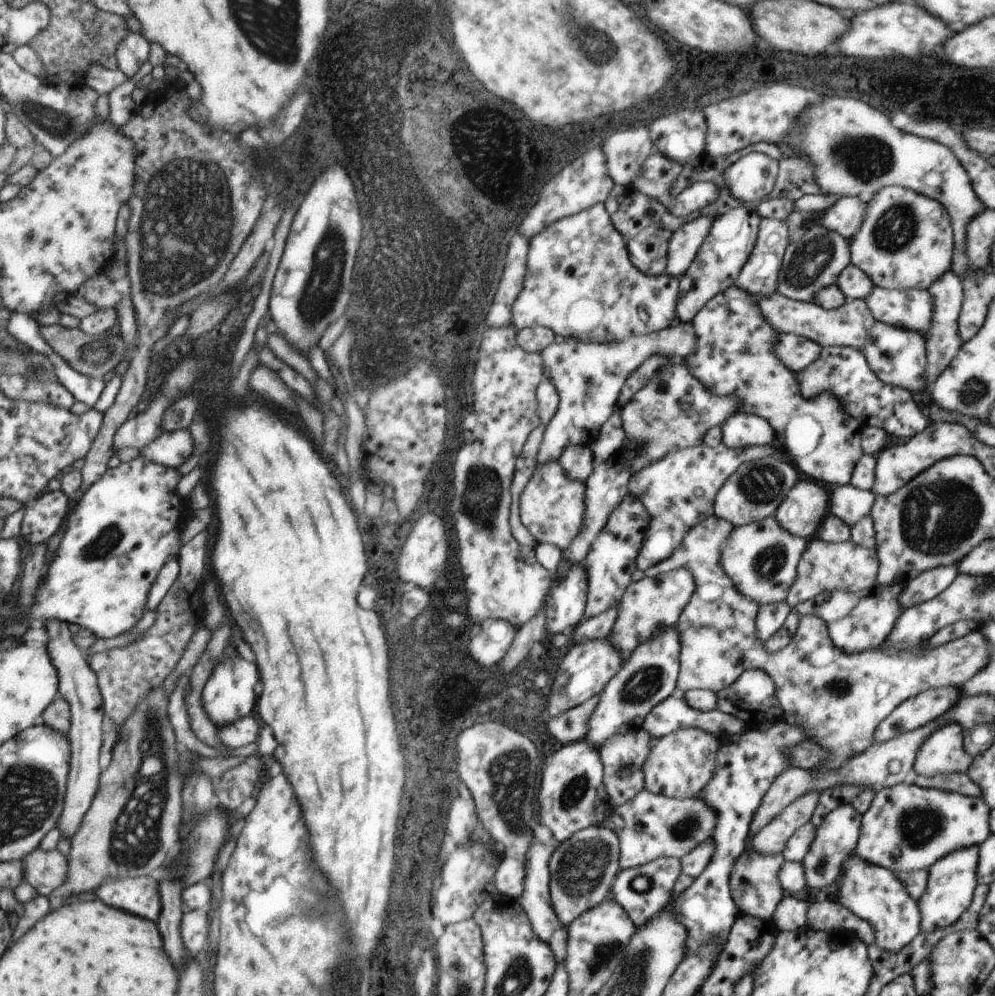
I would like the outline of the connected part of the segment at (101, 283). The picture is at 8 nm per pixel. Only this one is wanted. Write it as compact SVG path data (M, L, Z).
M105 274L91 278L79 288L79 296L97 306L99 310L113 310L125 296L117 290L115 282Z

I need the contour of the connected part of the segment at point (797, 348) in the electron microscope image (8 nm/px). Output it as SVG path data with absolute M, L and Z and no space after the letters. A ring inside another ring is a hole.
M779 334L779 342L775 344L777 358L791 370L791 372L803 372L809 364L813 364L819 354L821 346L813 340L791 336L791 334Z

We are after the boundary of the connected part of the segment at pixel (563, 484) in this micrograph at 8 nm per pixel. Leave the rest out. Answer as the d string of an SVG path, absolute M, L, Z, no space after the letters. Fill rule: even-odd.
M559 460L545 462L543 466L535 466L529 482L525 484L519 498L519 520L531 538L539 544L539 548L565 550L573 540L577 540L577 532L581 532L585 514L585 482L569 480L565 468L559 466Z

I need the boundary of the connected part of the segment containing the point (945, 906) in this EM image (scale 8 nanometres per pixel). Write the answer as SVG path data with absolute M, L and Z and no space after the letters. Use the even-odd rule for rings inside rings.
M963 848L961 852L953 852L941 860L937 860L931 868L927 868L927 886L923 894L917 898L921 912L921 934L935 936L939 930L953 926L963 912L971 906L977 888L977 866L979 866L979 848Z

